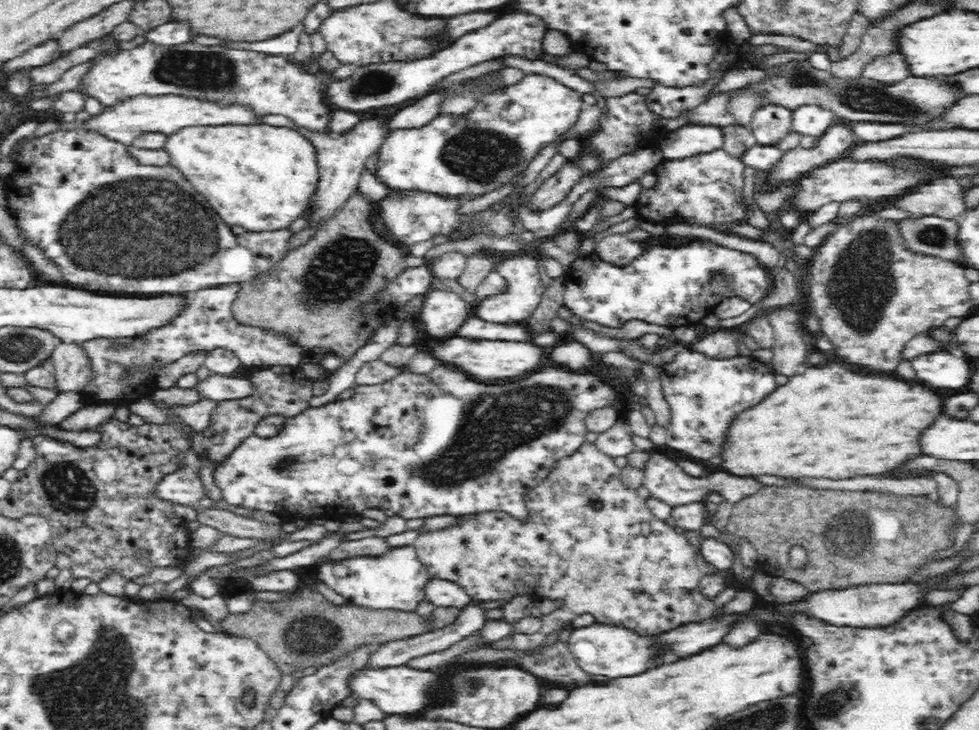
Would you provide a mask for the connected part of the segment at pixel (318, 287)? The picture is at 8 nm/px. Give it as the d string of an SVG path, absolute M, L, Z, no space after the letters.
M360 191L354 192L338 215L322 224L316 235L301 248L291 251L258 276L239 283L238 292L231 304L234 318L245 325L286 333L293 337L294 341L304 345L306 351L323 349L336 355L344 355L346 360L350 360L352 354L369 339L373 330L385 319L385 315L379 318L356 318L352 312L407 268L405 250L392 246L392 243L372 227L370 216L374 215L374 210L374 201L364 197Z

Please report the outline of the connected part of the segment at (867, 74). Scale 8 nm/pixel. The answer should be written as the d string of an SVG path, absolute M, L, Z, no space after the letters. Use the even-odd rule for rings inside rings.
M888 53L875 56L861 70L861 76L868 80L875 80L884 86L898 84L909 74L907 62L898 53Z

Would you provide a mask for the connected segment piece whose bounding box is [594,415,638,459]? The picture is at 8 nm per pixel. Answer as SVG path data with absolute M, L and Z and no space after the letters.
M620 415L620 418L608 430L598 433L594 444L613 459L638 450L632 442L627 415Z

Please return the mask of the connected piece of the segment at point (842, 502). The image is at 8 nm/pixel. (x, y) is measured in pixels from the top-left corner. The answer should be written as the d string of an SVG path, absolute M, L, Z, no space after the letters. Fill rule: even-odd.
M766 486L754 496L734 504L725 530L755 547L759 570L771 577L802 583L811 592L822 592L870 582L908 582L916 572L922 572L928 564L943 560L942 554L954 548L956 534L962 526L956 516L956 508L958 504L945 505L937 495L896 496L888 492L852 492L852 496L846 496L846 492L834 490ZM764 502L768 502L764 508L766 512L752 512ZM782 526L786 530L784 534L778 534ZM790 544L802 544L806 546L806 552L810 552L810 564L806 564L806 570L800 572L784 568L786 564L782 560Z

